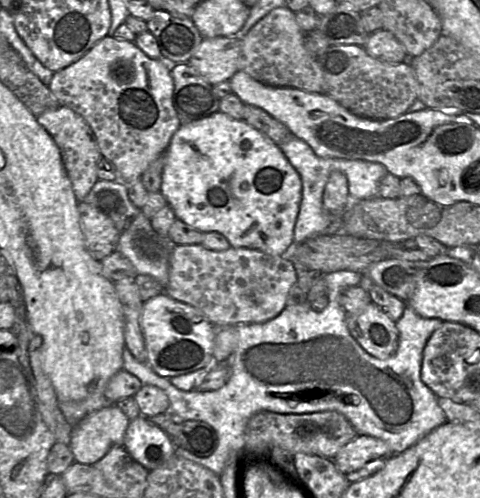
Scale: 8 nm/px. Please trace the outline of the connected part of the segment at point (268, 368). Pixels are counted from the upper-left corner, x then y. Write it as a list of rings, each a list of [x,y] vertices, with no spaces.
[[[337,271],[332,273],[327,273],[324,275],[324,279],[327,284],[327,296],[329,299],[328,306],[322,312],[316,312],[311,308],[311,303],[307,302],[300,306],[292,306],[285,307],[285,309],[275,318],[263,322],[263,323],[255,323],[255,324],[236,324],[236,328],[238,331],[238,345],[236,350],[231,354],[231,356],[225,362],[228,364],[230,369],[230,377],[227,383],[220,389],[215,391],[199,391],[194,390],[199,385],[201,380],[207,375],[207,373],[212,369],[212,364],[210,366],[206,366],[201,368],[195,372],[174,376],[172,378],[161,377],[154,372],[154,370],[148,365],[147,362],[138,361],[129,351],[128,348],[124,348],[123,351],[123,369],[128,371],[129,373],[136,376],[143,385],[152,385],[162,389],[168,396],[170,403],[170,410],[175,413],[181,420],[189,421],[189,420],[199,420],[206,422],[209,424],[217,435],[218,446],[216,450],[207,457],[198,457],[191,452],[187,451],[184,448],[179,446],[175,449],[175,454],[179,457],[187,459],[196,464],[202,465],[211,471],[213,471],[217,475],[221,475],[224,469],[227,467],[229,463],[234,463],[234,480],[238,482],[238,474],[241,467],[244,465],[245,461],[242,457],[240,450],[245,445],[245,430],[249,419],[256,413],[260,411],[269,411],[279,414],[310,414],[315,412],[324,412],[324,411],[334,411],[342,414],[345,418],[350,422],[358,435],[371,436],[377,439],[384,441],[389,448],[391,449],[393,454],[401,453],[414,444],[416,444],[420,439],[425,437],[435,428],[439,427],[446,421],[445,414],[443,410],[438,405],[437,396],[430,390],[421,380],[421,363],[423,357],[423,351],[425,345],[433,334],[433,332],[438,329],[444,322],[440,319],[436,318],[423,318],[419,316],[412,308],[405,306],[403,314],[401,318],[396,322],[396,327],[398,330],[399,340],[398,347],[396,352],[388,359],[380,360],[368,354],[352,337],[350,331],[347,326],[347,313],[340,305],[340,294],[342,290],[352,286],[358,286],[361,282],[361,273],[354,271]]]

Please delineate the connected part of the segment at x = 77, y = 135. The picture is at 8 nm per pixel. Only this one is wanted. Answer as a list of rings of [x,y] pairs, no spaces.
[[[58,106],[55,109],[47,110],[38,115],[36,119],[57,144],[77,202],[81,202],[98,180],[97,162],[102,158],[91,127],[82,116],[67,106]]]

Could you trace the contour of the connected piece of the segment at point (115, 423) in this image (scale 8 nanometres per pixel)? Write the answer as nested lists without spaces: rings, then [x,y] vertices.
[[[116,405],[95,411],[72,429],[70,448],[78,463],[93,465],[113,447],[123,446],[130,419]]]

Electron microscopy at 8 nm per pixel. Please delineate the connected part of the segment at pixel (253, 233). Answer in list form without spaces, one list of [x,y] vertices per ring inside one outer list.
[[[217,111],[207,117],[182,124],[172,136],[165,151],[160,193],[165,197],[168,205],[173,209],[175,217],[202,233],[218,232],[222,234],[234,248],[251,248],[260,250],[272,256],[287,256],[289,246],[294,240],[294,228],[302,199],[302,182],[300,175],[290,164],[282,150],[265,134],[258,131],[244,120],[236,120]]]

